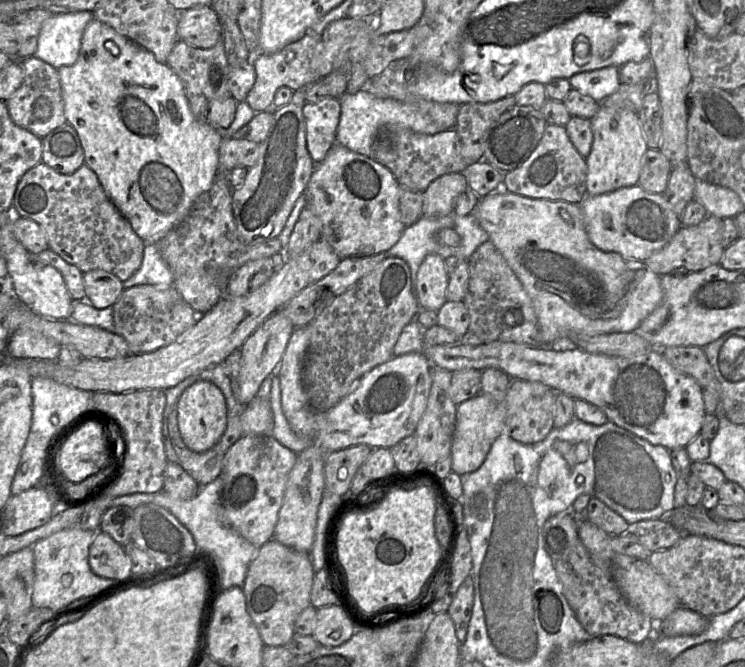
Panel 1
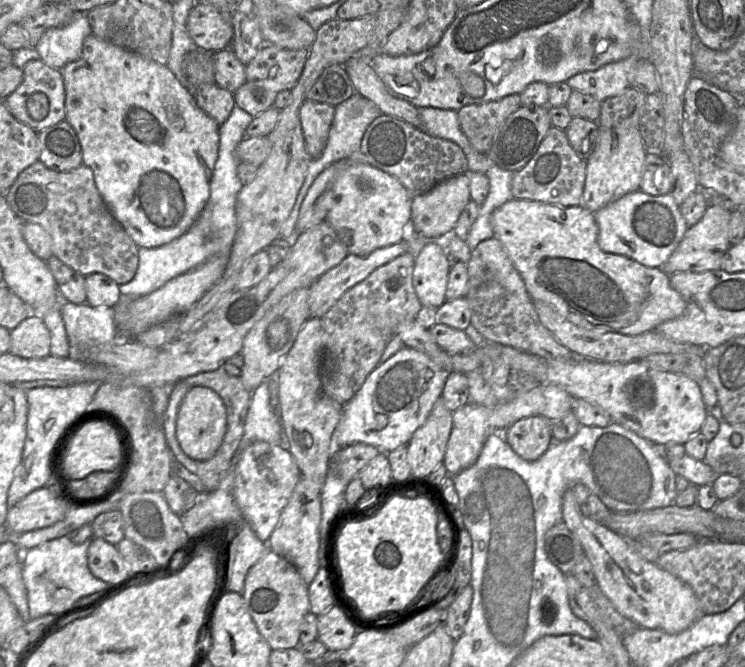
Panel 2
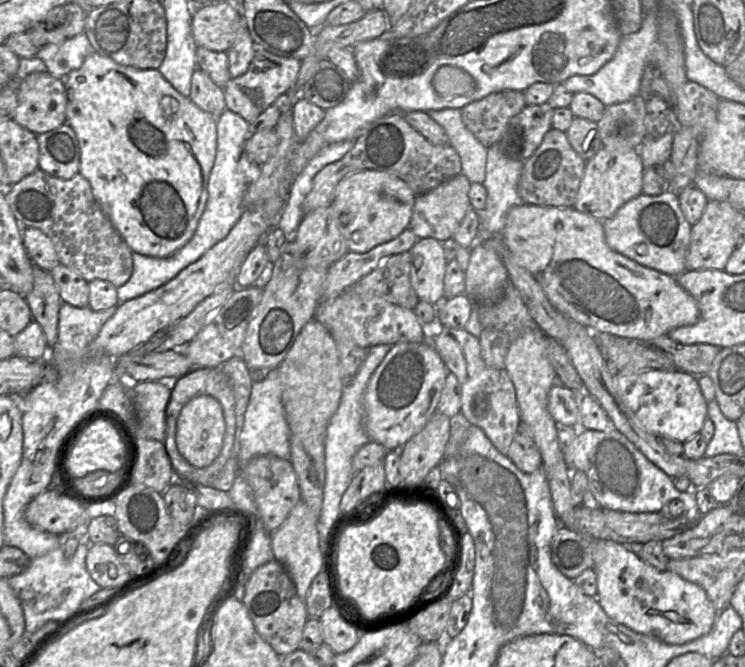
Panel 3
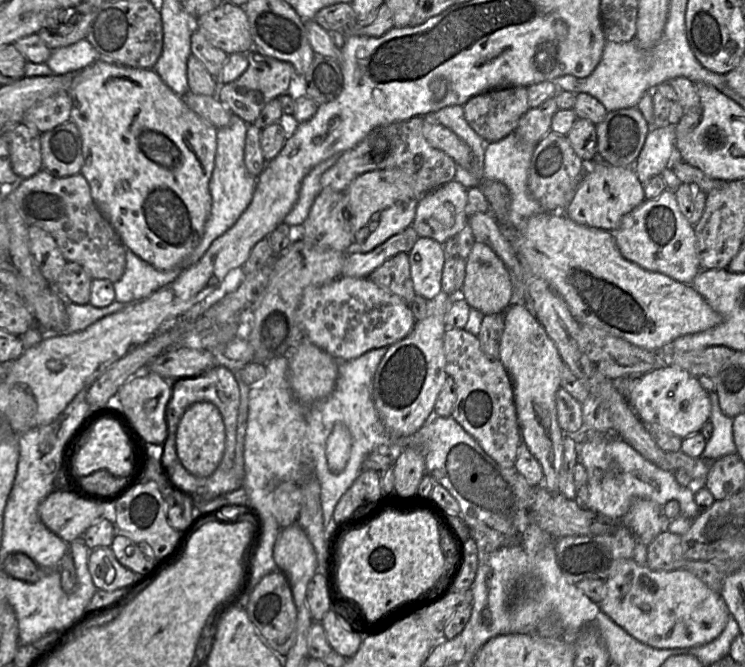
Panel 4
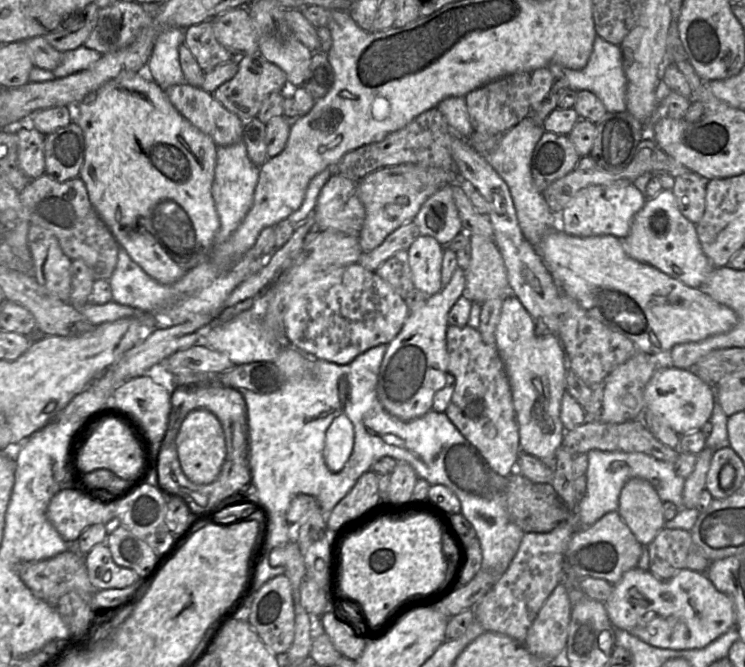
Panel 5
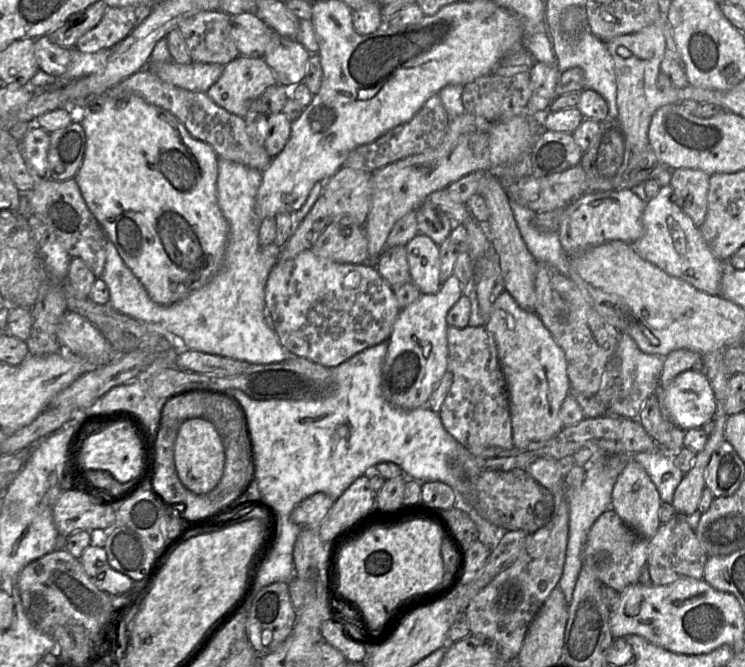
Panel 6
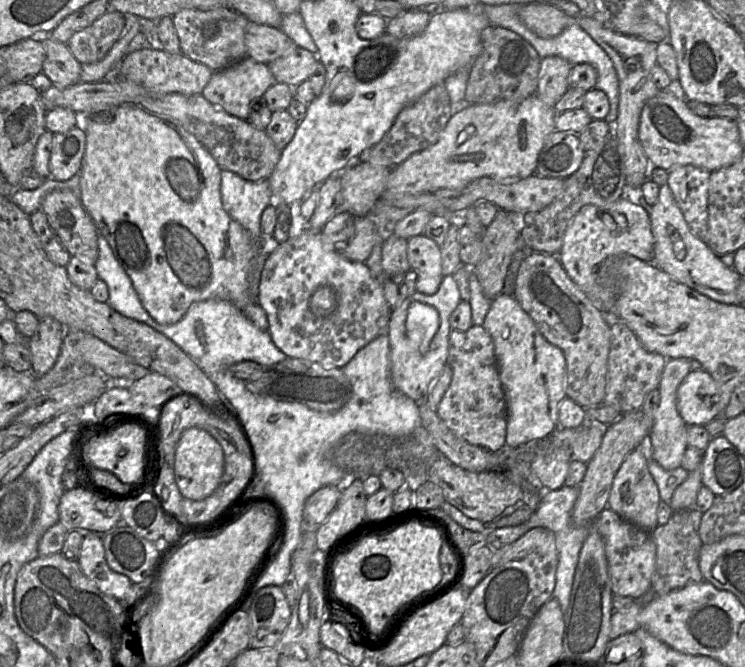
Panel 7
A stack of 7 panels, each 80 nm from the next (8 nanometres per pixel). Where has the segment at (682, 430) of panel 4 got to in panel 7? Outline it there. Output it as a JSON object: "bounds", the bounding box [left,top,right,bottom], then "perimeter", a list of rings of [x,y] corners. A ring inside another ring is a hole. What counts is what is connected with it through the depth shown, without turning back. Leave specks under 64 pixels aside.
{"bounds":[677,367,722,426],"perimeter":[[[694,367],[677,390],[677,409],[688,426],[705,426],[722,414],[721,396],[712,376]]]}

